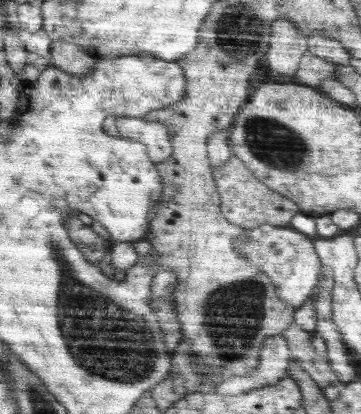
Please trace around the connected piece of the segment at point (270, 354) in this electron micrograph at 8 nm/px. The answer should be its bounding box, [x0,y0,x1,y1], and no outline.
[218,334,292,395]

